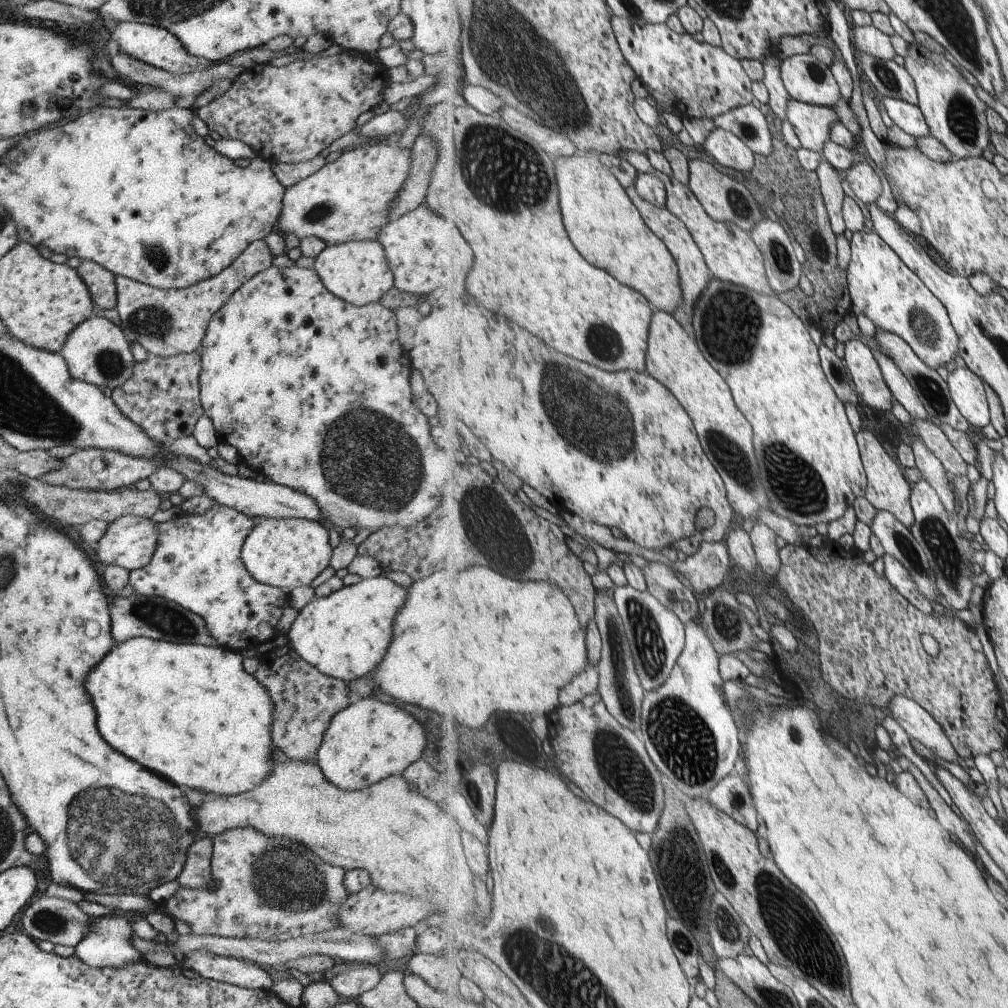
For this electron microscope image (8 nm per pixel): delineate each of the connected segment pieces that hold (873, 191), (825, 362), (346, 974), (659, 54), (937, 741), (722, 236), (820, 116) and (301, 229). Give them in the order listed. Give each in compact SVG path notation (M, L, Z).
M857 162L843 173L854 194L867 206L881 198L883 194L883 178L877 174L873 166L865 162Z
M821 344L819 348L823 370L831 386L833 386L835 392L839 395L839 398L841 398L845 404L847 404L847 402L852 404L859 402L859 398L857 398L858 394L853 392L853 386L851 386L852 376L845 358L839 358L839 356L837 356L829 346L825 346L825 344Z
M359 964L358 967L345 970L327 982L341 1000L352 999L354 1002L360 994L371 990L381 978L376 965Z
M619 15L611 17L620 49L636 70L638 80L668 97L682 117L715 119L753 102L754 81L744 63L722 46L697 42L691 33L679 34L667 23L640 26Z
M897 695L892 700L889 711L911 737L917 739L939 757L953 763L957 758L961 758L955 745L947 736L944 726L939 724L935 717L918 702Z
M674 174L671 176L663 175L661 179L666 184L668 192L666 206L669 207L669 210L672 210L673 214L676 214L683 222L686 222L695 242L703 251L713 276L751 290L756 290L761 294L775 294L770 285L765 258L763 258L759 246L753 240L752 234L743 230L734 222L723 222L714 219L705 210L705 207L693 190L691 190L691 187L689 185L685 186Z
M795 99L789 101L788 120L802 146L822 155L831 140L832 126L841 122L837 109Z
M374 140L367 143L360 143L356 146L351 146L351 148L345 148L345 150L340 154L338 158L333 160L331 163L325 163L315 174L311 174L307 178L300 180L297 184L294 184L292 187L284 189L284 195L282 196L281 201L281 210L279 216L276 220L275 230L281 232L283 236L285 234L295 234L299 240L303 237L315 236L320 238L323 242L326 242L326 246L330 244L341 244L342 242L347 241L360 241L360 240L373 240L378 238L378 234L382 229L383 225L388 223L388 216L390 214L389 210L394 202L394 199L398 196L404 181L408 177L408 172L410 171L410 154L412 153L411 146L409 147L400 147L393 143L384 143L383 140Z

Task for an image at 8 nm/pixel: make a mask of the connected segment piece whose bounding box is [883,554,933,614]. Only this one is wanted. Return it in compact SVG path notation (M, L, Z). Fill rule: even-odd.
M891 555L883 557L885 564L885 576L892 582L892 585L900 590L909 602L913 603L919 610L924 613L933 613L931 601L925 598L925 595L919 590L917 583L914 581L912 572L898 559Z

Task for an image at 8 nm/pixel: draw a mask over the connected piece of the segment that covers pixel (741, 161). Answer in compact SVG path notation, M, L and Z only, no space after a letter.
M717 126L703 148L723 166L749 172L755 166L755 153L733 131Z

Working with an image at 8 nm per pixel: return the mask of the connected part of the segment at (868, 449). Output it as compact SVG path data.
M859 429L856 437L860 443L860 451L864 459L864 467L868 471L868 489L866 497L871 504L879 511L891 511L905 526L911 528L915 524L916 518L912 507L912 484L907 483L907 478L903 474L903 468L893 460L883 444L877 440L877 436L871 430Z

